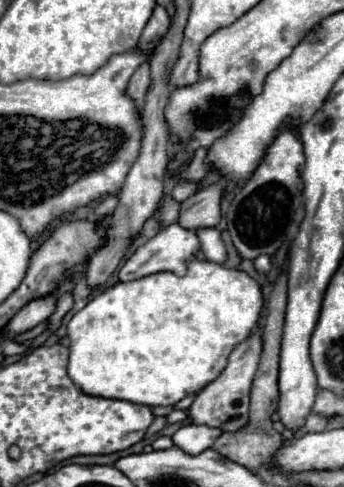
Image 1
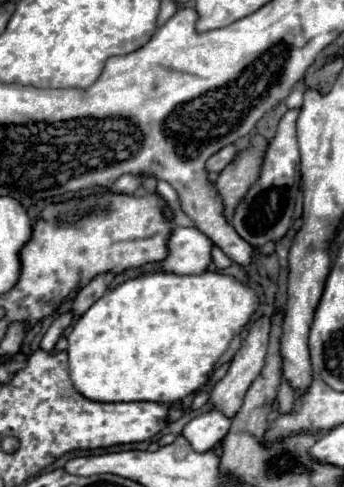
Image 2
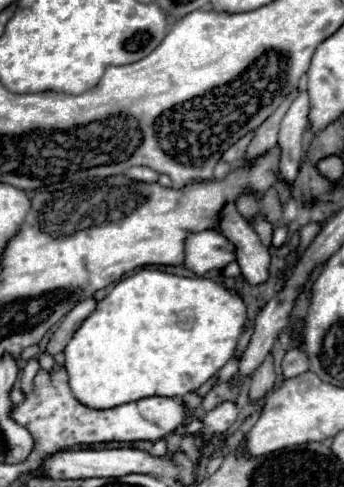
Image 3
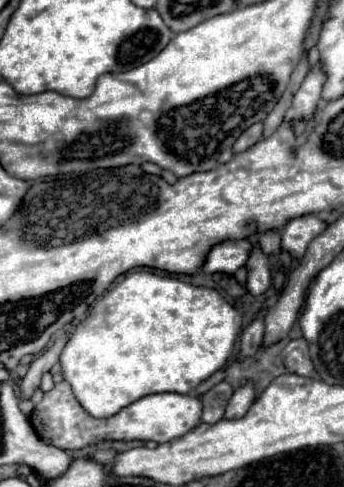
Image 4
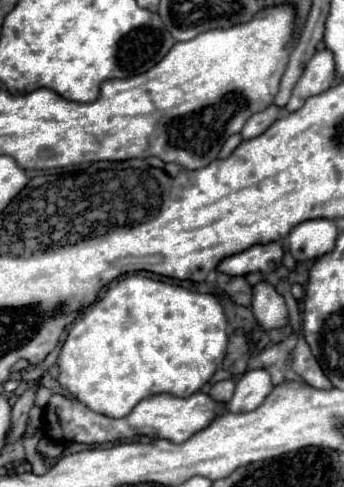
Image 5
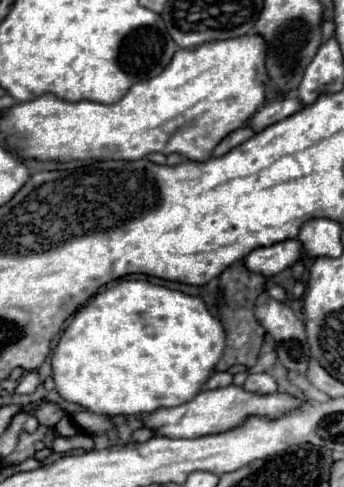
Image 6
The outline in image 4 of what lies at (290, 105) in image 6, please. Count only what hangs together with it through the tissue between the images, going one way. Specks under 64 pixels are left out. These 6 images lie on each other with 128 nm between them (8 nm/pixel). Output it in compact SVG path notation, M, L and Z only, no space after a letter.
M252 124L252 128L248 128L248 130L244 130L240 134L240 138L236 140L236 144L232 146L232 152L234 154L244 152L244 150L252 148L260 138L262 138L262 124Z

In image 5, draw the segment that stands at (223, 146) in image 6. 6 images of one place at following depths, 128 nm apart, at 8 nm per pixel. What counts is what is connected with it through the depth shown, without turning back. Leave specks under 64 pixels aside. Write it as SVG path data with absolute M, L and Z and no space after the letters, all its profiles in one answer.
M236 134L228 138L222 145L220 150L219 158L225 159L232 154L236 147L242 142L240 134Z

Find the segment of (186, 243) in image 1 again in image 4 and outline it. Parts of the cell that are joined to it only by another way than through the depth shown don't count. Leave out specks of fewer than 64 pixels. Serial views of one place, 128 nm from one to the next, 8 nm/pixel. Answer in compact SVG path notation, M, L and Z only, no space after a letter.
M224 240L210 248L202 264L202 270L208 274L214 274L214 272L234 274L238 268L246 264L250 248L252 246L246 240Z

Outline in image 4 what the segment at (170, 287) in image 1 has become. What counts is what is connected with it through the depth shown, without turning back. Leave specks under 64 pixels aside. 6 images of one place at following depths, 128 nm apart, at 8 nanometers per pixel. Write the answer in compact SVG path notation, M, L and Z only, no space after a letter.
M138 270L124 276L110 292L106 292L76 326L60 356L62 374L88 414L108 418L148 394L190 394L200 382L226 366L240 328L242 314L214 288L192 286L178 278Z

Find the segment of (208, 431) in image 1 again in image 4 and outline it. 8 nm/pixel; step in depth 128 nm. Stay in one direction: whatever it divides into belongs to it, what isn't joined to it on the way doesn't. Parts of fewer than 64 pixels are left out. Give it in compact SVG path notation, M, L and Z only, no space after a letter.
M246 384L246 386L238 388L238 390L232 394L232 398L230 398L228 406L226 406L224 418L226 418L226 420L242 418L242 416L248 412L248 408L252 406L252 402L254 402L254 386L252 386L252 384Z

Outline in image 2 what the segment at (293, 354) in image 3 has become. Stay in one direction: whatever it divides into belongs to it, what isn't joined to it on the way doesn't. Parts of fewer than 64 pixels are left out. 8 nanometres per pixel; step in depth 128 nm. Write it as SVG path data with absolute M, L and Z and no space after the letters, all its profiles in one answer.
M282 380L278 390L278 414L290 412L292 406L294 406L294 390L288 386L286 380Z

